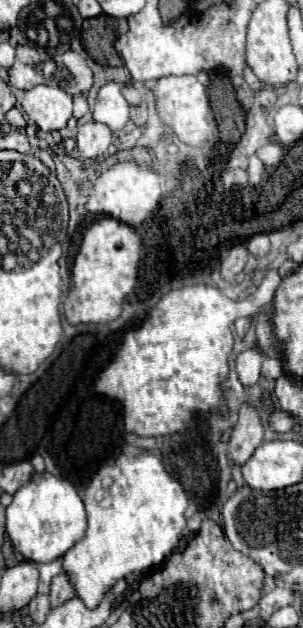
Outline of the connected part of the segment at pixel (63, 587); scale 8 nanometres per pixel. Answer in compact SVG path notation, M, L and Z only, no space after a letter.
M58 574L58 576L52 578L48 598L50 598L50 608L58 608L66 600L74 598L74 588L72 588L72 584L70 584L66 574Z

